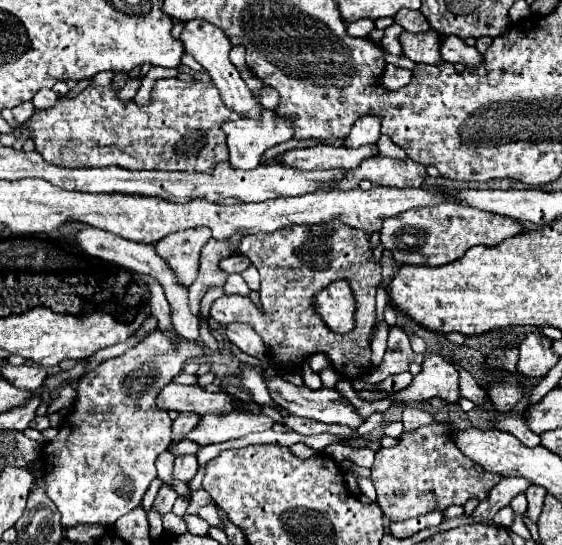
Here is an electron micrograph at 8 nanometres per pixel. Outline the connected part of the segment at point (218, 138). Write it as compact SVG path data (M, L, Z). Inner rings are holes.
M166 78L166 80L156 80L154 88L152 88L152 94L150 94L150 102L140 106L136 104L134 100L120 100L118 98L118 88L114 84L108 84L108 86L86 86L82 92L78 92L76 96L60 96L58 102L48 108L48 110L36 110L28 120L26 120L26 126L28 126L28 136L34 140L34 150L48 162L48 164L58 164L58 166L68 166L68 168L94 168L94 166L120 166L120 168L126 168L126 170L166 170L166 172L206 172L206 174L212 174L214 172L214 166L220 164L220 162L226 162L228 160L228 146L226 146L226 136L224 136L224 130L222 130L222 124L228 122L228 120L240 120L242 116L238 112L234 112L232 108L226 108L226 104L222 102L222 96L218 92L218 88L210 82L200 82L200 80L180 80L180 78Z

